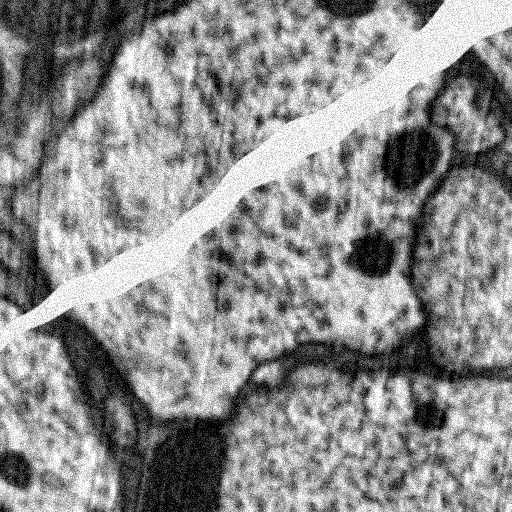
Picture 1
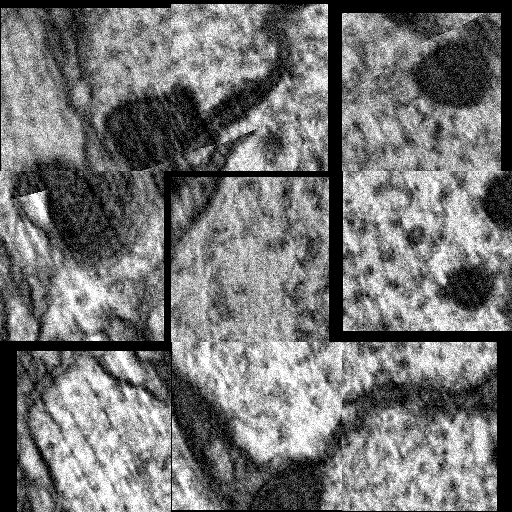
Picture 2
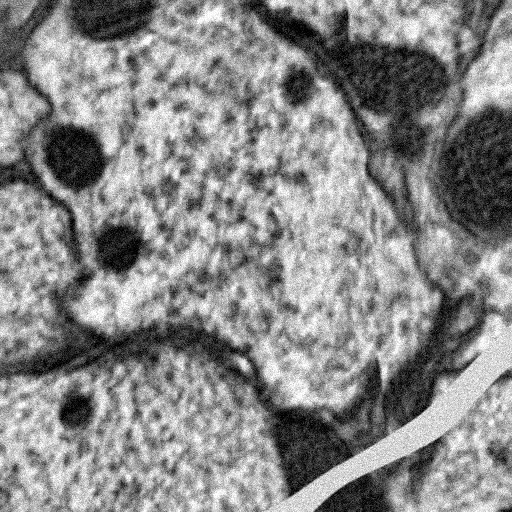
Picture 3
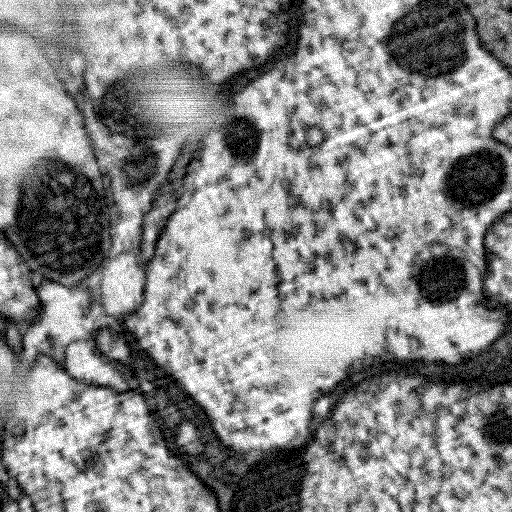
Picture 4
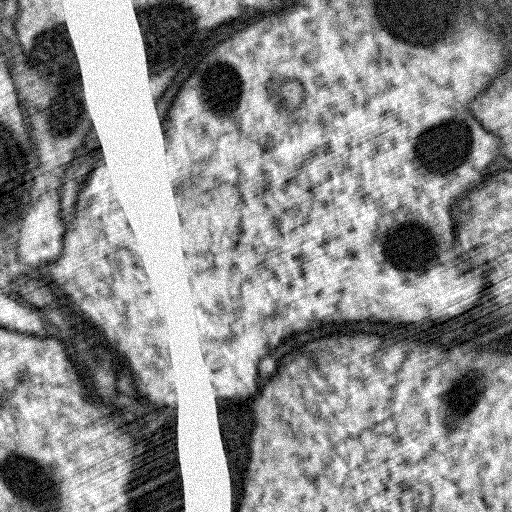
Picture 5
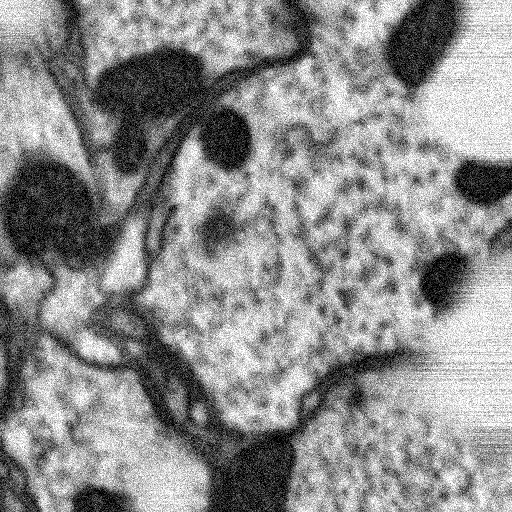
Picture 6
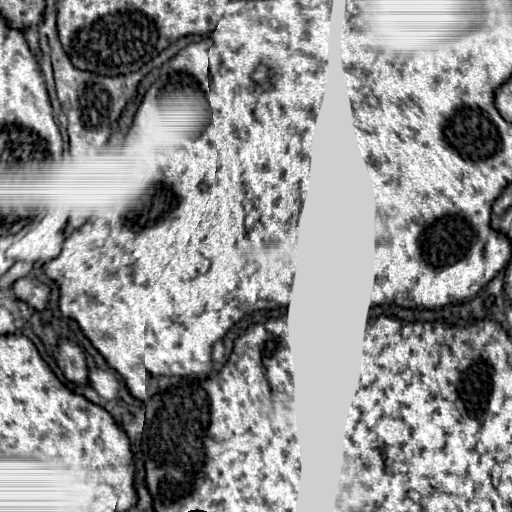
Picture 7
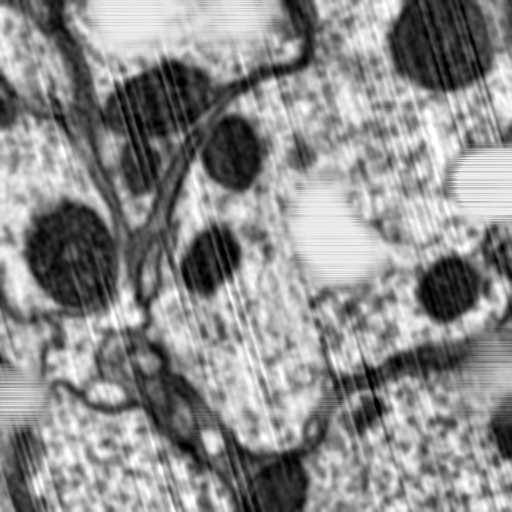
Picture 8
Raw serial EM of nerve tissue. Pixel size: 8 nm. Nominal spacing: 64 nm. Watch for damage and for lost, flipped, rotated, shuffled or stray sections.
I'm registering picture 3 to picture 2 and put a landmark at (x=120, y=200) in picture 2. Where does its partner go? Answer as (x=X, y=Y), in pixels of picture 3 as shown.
(x=457, y=164)

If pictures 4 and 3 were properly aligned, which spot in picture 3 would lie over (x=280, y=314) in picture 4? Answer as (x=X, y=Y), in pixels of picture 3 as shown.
(x=275, y=264)

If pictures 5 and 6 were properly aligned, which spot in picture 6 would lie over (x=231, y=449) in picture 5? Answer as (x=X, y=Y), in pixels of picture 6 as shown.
(x=268, y=486)

